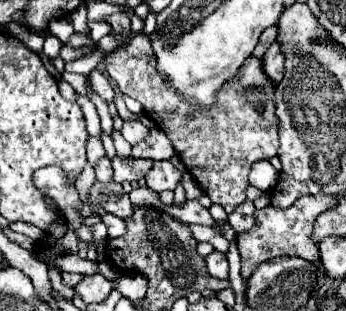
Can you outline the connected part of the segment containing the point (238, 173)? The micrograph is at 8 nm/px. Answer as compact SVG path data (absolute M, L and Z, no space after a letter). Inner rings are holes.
M143 32L133 34L119 50L107 54L103 60L119 90L141 102L145 114L167 134L177 156L197 180L203 194L207 194L215 204L221 204L225 212L231 214L245 200L251 164L257 160L269 160L279 152L273 104L275 86L263 74L261 60L253 58L253 64L247 60L239 68L237 76L223 86L223 92L219 92L219 104L201 110L199 106L191 106L177 98L167 82L155 72L151 40Z

